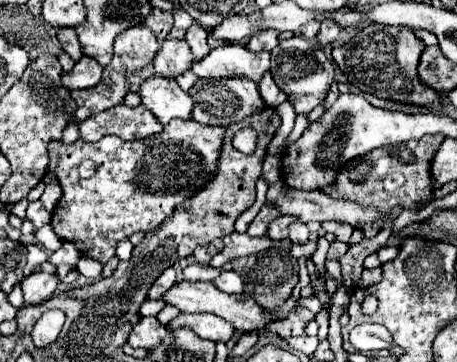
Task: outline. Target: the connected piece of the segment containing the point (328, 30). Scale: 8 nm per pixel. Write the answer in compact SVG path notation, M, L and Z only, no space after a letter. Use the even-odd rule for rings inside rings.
M322 21L320 33L318 33L318 37L316 37L318 47L320 47L320 49L324 49L326 45L330 45L330 43L336 39L336 35L338 35L338 33L340 33L340 27L336 27L332 21Z

